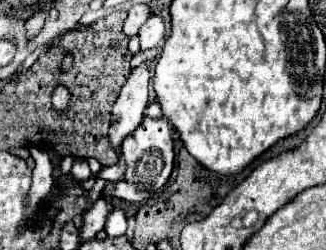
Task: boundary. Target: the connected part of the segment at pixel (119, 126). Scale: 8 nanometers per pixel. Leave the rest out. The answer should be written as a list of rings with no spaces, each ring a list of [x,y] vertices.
[[[147,64],[137,66],[127,78],[125,86],[121,88],[117,102],[113,104],[109,142],[117,154],[123,138],[133,134],[145,116],[145,108],[149,104],[149,78],[151,78],[149,66]]]

